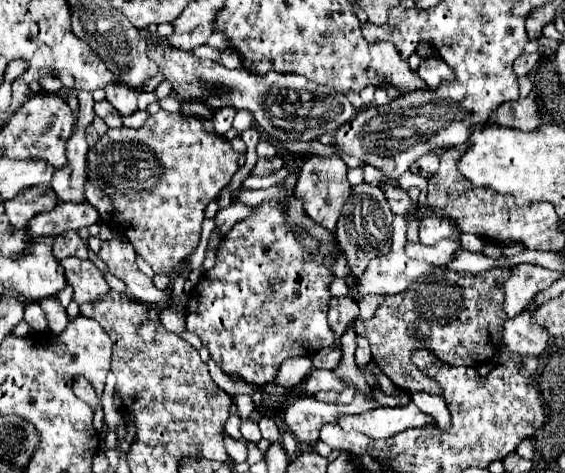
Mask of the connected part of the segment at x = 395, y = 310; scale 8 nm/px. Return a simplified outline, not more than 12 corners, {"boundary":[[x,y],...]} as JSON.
{"boundary":[[509,269],[439,271],[353,321],[399,389],[443,397],[407,325],[447,365],[503,349]]}

